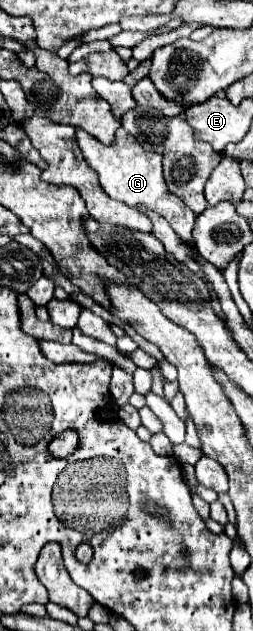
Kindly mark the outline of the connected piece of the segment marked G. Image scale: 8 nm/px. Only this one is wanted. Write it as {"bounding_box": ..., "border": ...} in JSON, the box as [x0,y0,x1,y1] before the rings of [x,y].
{"bounding_box":[77,127,195,241],"border":[[[123,127],[117,131],[117,141],[113,145],[103,145],[101,141],[97,141],[95,137],[87,135],[83,129],[77,129],[77,143],[83,151],[85,161],[89,163],[91,169],[97,171],[101,187],[107,195],[111,195],[117,201],[127,203],[129,207],[147,207],[149,211],[159,213],[161,217],[165,217],[171,227],[177,231],[177,235],[185,241],[191,239],[191,231],[195,225],[195,213],[189,211],[189,207],[185,205],[185,201],[177,195],[173,195],[163,179],[163,169],[161,169],[161,155],[159,153],[151,153],[145,151],[139,141],[129,135]]]}

